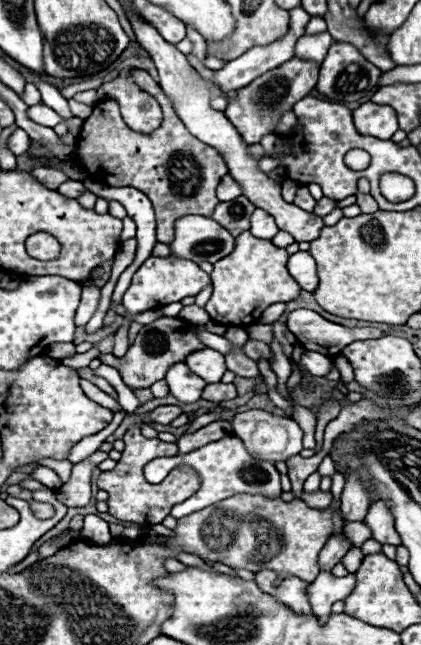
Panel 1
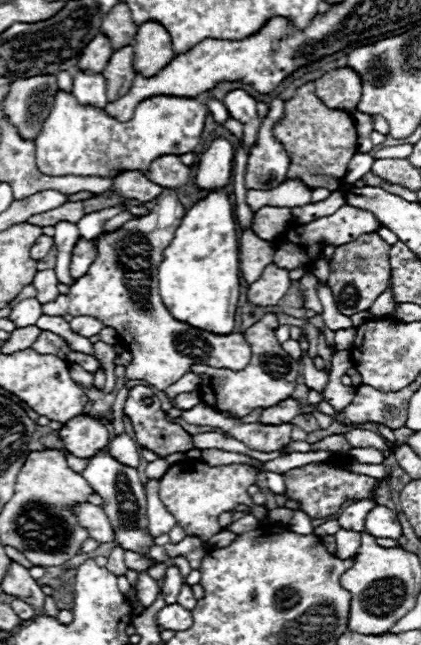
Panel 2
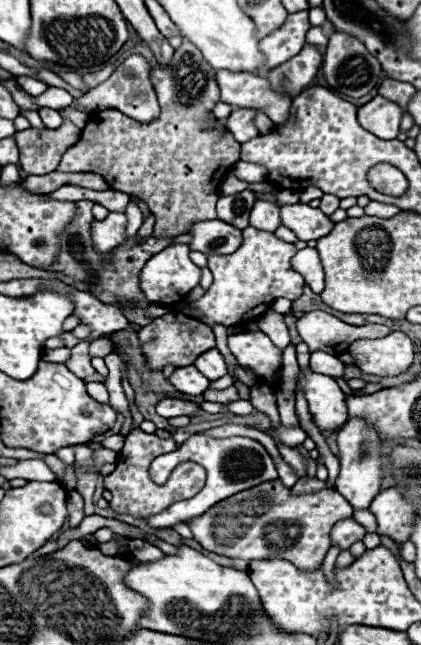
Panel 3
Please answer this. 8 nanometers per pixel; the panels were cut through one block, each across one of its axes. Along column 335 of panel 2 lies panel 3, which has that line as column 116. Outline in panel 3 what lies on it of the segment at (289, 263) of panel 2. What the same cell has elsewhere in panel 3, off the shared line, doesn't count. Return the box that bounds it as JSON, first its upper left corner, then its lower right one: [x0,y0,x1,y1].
[90,212,126,254]

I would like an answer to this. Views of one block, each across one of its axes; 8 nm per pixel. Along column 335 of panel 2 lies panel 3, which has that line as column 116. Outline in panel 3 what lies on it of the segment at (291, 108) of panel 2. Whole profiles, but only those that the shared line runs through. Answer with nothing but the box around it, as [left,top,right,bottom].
[58,40,240,238]

